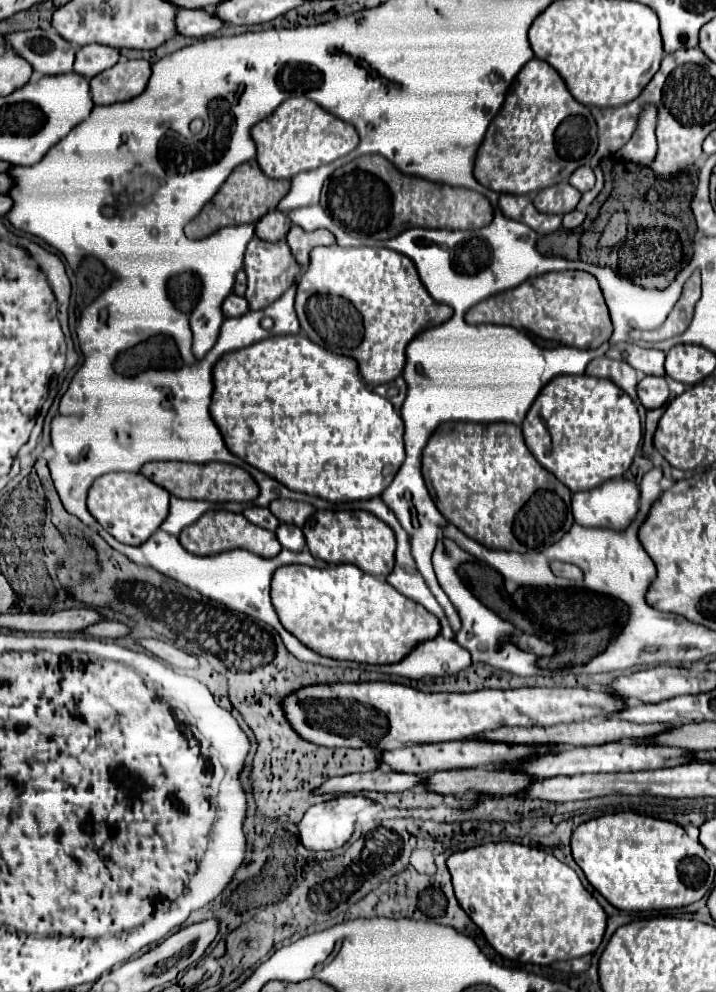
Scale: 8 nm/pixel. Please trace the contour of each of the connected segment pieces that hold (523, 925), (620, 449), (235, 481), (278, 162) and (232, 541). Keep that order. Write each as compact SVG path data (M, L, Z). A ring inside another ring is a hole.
M499 841L485 843L485 845L477 845L477 847L471 847L471 849L465 849L465 851L457 851L453 853L449 859L447 859L447 867L449 867L449 873L453 877L453 887L455 887L455 895L457 895L457 901L461 905L461 909L473 919L473 923L483 931L485 939L491 943L491 947L501 953L503 957L509 957L509 959L519 959L519 961L525 961L525 963L535 963L535 965L551 965L553 961L567 961L567 959L575 959L575 957L583 957L587 953L593 953L599 945L601 945L601 939L603 939L603 933L605 933L605 921L607 921L607 915L605 911L601 909L601 905L597 903L597 899L583 887L581 879L577 877L577 873L567 867L565 863L561 863L559 859L555 859L551 853L545 853L545 851L539 851L539 849L533 849L533 847L527 847L521 843L514 843L511 841Z
M589 375L551 379L537 395L521 429L533 457L573 493L621 477L641 443L641 419L633 399L609 379Z
M151 461L141 467L141 475L145 475L149 481L157 483L159 487L167 489L171 495L181 497L181 499L205 499L213 503L223 503L223 501L253 501L259 495L259 487L253 481L253 477L229 463L177 463L177 461Z
M307 97L283 101L267 119L253 125L251 137L257 145L257 163L267 177L273 175L271 179L293 179L297 173L327 165L359 145L359 135L349 123L327 113Z
M207 511L197 523L185 527L185 531L181 531L179 535L181 545L185 547L185 551L193 553L193 555L215 555L221 551L229 551L229 549L247 549L251 553L257 553L261 557L275 557L281 551L281 543L277 543L277 537L273 531L261 529L253 523L249 523L241 513L231 513L231 511Z

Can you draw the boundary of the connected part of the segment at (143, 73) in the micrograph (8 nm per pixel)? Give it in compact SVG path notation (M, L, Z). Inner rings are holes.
M121 59L115 67L91 79L91 97L95 105L129 101L139 95L151 77L151 65L143 59Z

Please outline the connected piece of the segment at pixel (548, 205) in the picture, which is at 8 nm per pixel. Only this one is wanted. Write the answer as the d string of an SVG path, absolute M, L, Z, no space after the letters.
M557 183L545 191L539 191L533 203L541 213L565 215L577 207L579 199L581 199L581 193L573 189L569 183Z

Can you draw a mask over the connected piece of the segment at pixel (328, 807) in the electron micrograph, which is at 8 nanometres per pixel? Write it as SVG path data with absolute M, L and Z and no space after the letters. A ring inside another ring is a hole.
M339 795L339 797L331 799L331 801L313 805L311 809L307 809L307 813L303 815L303 819L299 821L299 831L297 831L299 843L305 849L309 849L309 851L333 851L333 849L341 849L349 841L349 837L351 837L357 813L365 805L371 805L371 801L365 799L365 797L359 797L359 795Z

